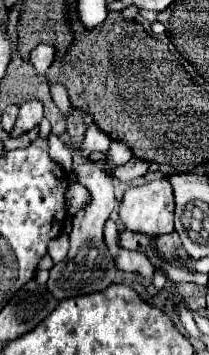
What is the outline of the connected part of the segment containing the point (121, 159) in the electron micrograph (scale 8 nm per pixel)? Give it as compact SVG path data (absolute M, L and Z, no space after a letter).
M111 139L111 145L105 153L103 161L87 161L81 165L73 165L69 169L71 175L77 177L77 181L89 191L91 195L91 203L85 209L79 209L73 215L73 231L71 231L71 247L67 257L57 263L51 269L51 277L47 281L49 291L53 291L53 295L57 295L57 299L69 299L69 297L77 297L77 295L89 295L89 293L97 293L107 289L117 275L117 267L113 263L113 257L109 255L109 249L105 245L103 239L103 227L105 221L109 219L113 207L115 207L115 195L113 195L113 169L119 165L125 165L129 159L133 157L131 149L125 147L125 143Z

